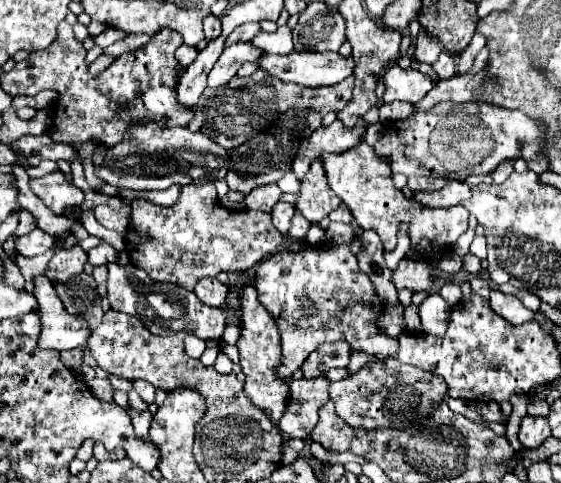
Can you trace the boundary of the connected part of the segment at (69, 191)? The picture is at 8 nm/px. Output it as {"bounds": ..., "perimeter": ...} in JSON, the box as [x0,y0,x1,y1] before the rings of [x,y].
{"bounds":[30,170,84,216],"perimeter":[[[60,170],[46,174],[38,180],[30,180],[30,188],[58,216],[64,206],[76,206],[84,200],[84,192],[70,184]]]}

